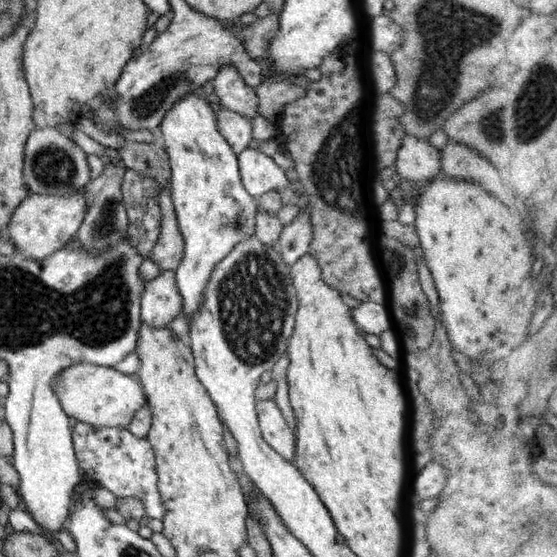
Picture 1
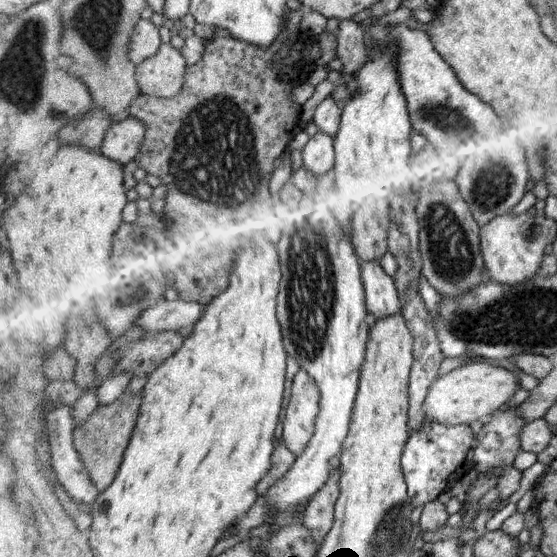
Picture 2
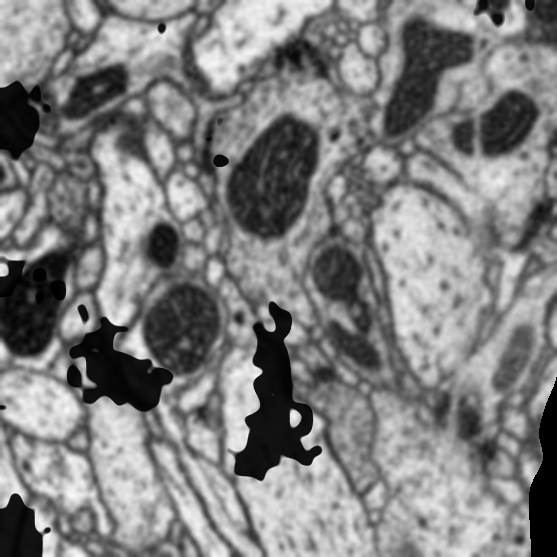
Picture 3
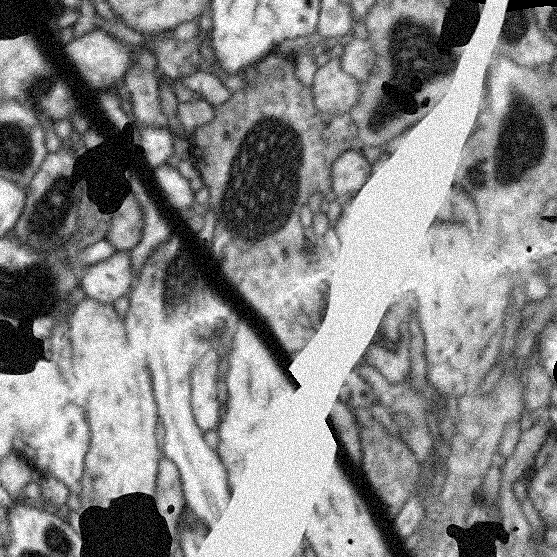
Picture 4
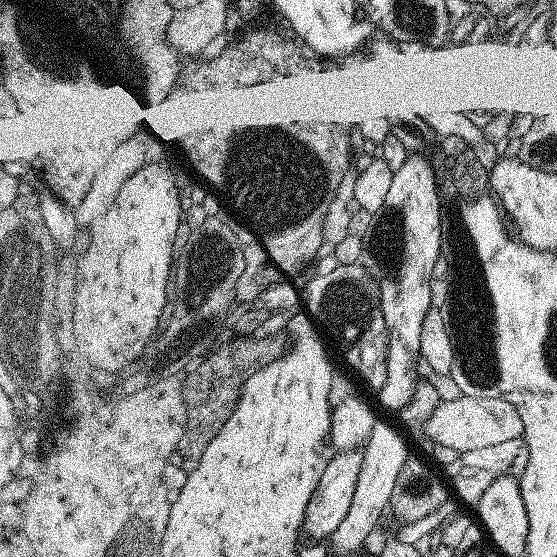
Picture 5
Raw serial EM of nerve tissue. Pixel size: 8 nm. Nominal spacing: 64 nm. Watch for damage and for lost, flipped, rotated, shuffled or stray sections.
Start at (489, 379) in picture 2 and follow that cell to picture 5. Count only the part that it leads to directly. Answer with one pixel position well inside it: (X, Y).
(474, 424)

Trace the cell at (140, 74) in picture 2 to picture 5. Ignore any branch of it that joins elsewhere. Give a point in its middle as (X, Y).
(196, 27)

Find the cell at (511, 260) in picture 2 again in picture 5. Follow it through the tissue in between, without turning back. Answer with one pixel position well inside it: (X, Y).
(547, 207)

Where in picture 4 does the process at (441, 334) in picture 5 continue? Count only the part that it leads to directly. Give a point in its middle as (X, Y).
(106, 281)

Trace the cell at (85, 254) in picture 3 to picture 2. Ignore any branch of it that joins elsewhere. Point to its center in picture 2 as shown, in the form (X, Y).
(369, 240)

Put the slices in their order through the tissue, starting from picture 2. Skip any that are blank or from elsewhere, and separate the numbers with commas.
2, 4, 1, 3, 5

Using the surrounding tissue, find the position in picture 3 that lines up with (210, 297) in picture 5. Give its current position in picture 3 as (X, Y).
(339, 315)

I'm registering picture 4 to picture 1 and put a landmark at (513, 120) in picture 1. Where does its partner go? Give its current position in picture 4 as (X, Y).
(495, 171)

